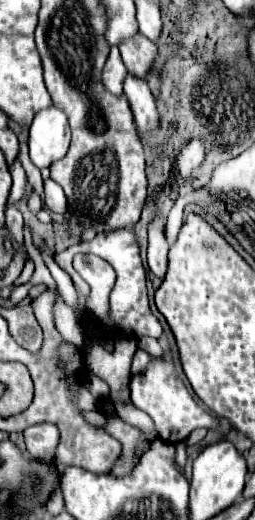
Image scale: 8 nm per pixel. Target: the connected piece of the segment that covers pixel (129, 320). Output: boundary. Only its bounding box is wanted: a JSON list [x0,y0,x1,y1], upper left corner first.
[54,228,162,336]

